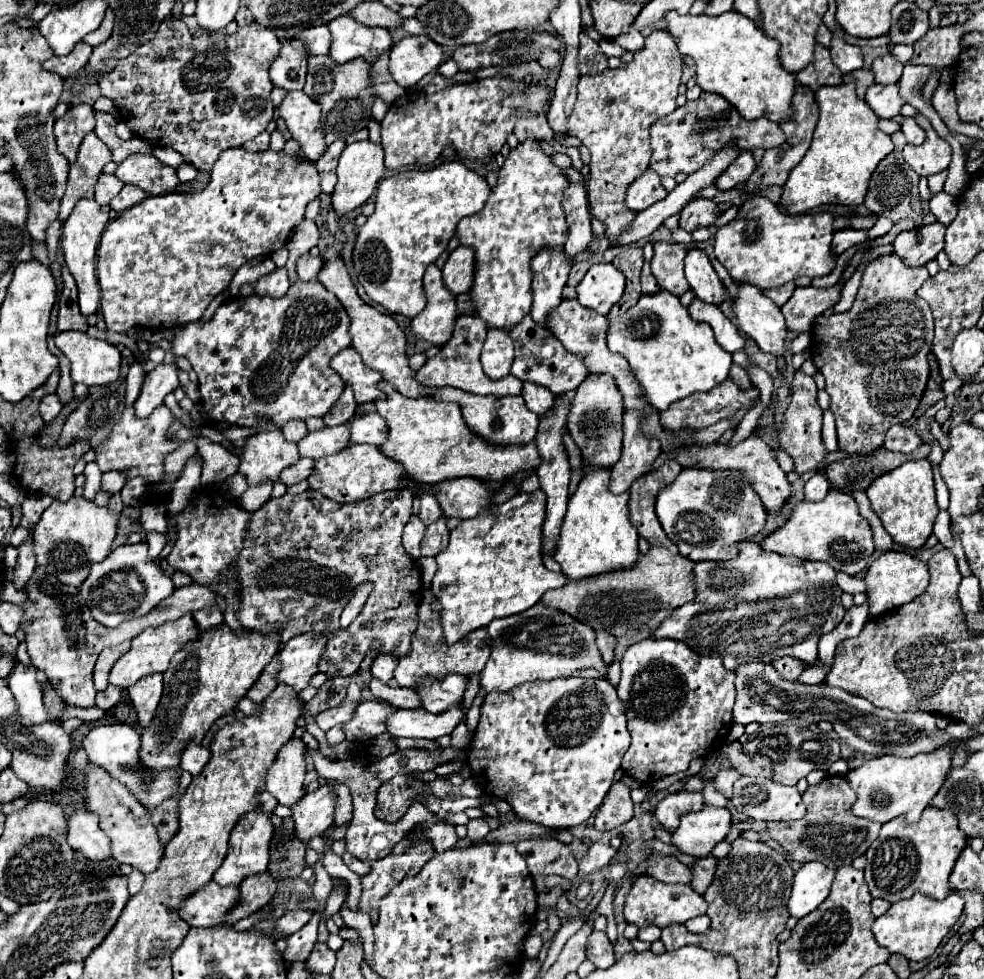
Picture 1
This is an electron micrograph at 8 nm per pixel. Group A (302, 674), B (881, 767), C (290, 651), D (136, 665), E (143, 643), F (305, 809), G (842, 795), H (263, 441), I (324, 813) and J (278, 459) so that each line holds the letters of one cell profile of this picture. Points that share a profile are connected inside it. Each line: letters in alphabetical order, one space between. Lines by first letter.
A C
B
D E
F I
G
H J

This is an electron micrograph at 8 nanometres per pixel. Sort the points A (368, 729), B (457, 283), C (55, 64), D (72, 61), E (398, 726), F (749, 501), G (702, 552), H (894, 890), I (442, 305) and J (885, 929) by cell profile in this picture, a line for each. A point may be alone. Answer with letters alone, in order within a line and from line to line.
A
B
C D
E
F G
H
I
J

